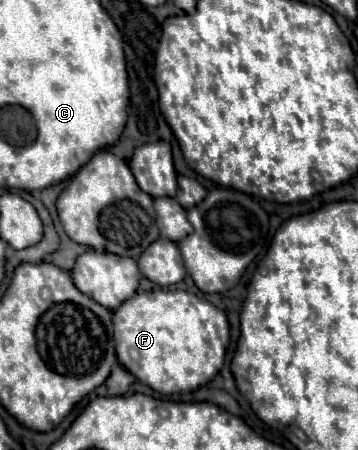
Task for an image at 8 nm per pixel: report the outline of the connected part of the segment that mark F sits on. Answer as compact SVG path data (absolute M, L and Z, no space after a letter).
M154 288L114 310L114 344L120 364L160 394L192 392L210 382L223 366L229 342L227 314L186 290Z

